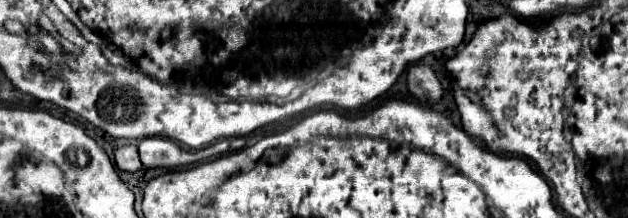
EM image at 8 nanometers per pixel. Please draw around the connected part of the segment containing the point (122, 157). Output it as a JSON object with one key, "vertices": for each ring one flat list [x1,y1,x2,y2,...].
{"vertices":[[126,145,126,147,120,147,114,151,114,161,116,161,116,167,120,171,138,171,142,169,142,163,140,163,140,157,138,157,138,147,136,145]]}

